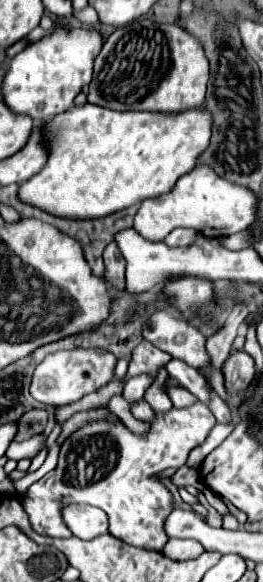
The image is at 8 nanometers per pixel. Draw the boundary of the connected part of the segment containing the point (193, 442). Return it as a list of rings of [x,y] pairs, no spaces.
[[[194,402],[188,408],[170,408],[168,412],[156,412],[148,424],[150,430],[146,434],[134,434],[120,420],[94,420],[94,422],[86,422],[82,428],[72,432],[62,442],[58,466],[52,472],[48,472],[42,480],[32,484],[26,494],[22,494],[22,502],[34,530],[38,534],[52,538],[70,538],[72,532],[62,520],[62,508],[66,504],[94,504],[108,514],[109,532],[112,536],[116,536],[124,544],[142,550],[162,550],[164,544],[168,542],[164,522],[166,516],[174,510],[174,498],[170,490],[158,480],[158,474],[166,468],[178,470],[180,466],[184,466],[190,450],[204,444],[206,436],[216,426],[216,418],[206,404]]]

